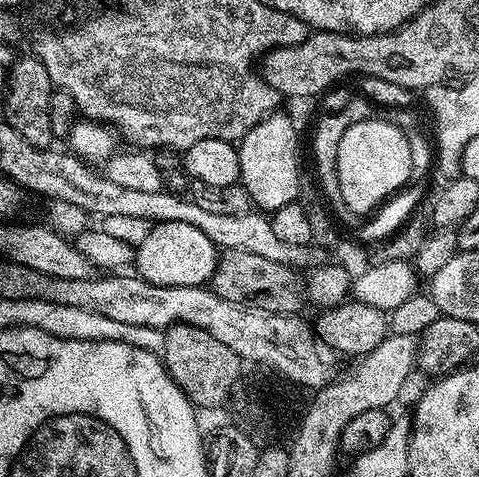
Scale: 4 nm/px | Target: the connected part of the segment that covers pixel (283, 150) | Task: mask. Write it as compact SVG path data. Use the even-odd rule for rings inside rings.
M271 113L255 125L237 144L240 157L240 184L250 194L250 202L272 213L295 202L298 196L298 131L283 113Z

